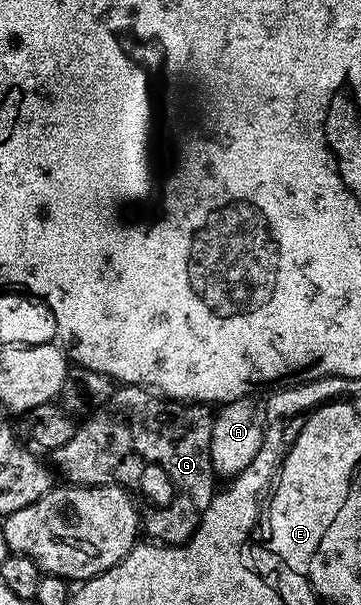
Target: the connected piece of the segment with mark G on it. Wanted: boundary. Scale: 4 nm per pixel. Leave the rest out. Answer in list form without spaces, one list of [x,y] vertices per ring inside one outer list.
[[[126,385],[117,388],[109,401],[102,407],[98,407],[98,411],[87,414],[77,424],[73,437],[64,444],[63,447],[51,450],[51,464],[54,466],[55,472],[65,477],[68,485],[119,485],[128,490],[133,498],[138,502],[140,510],[140,523],[145,534],[149,533],[149,538],[155,539],[157,542],[165,545],[182,545],[185,541],[189,541],[194,535],[194,531],[200,525],[202,515],[206,511],[206,507],[210,507],[213,497],[218,492],[218,481],[212,472],[212,460],[210,459],[210,439],[212,438],[212,419],[214,413],[209,406],[199,403],[185,403],[182,401],[173,401],[165,399],[163,396],[157,395],[153,390],[142,385]]]

